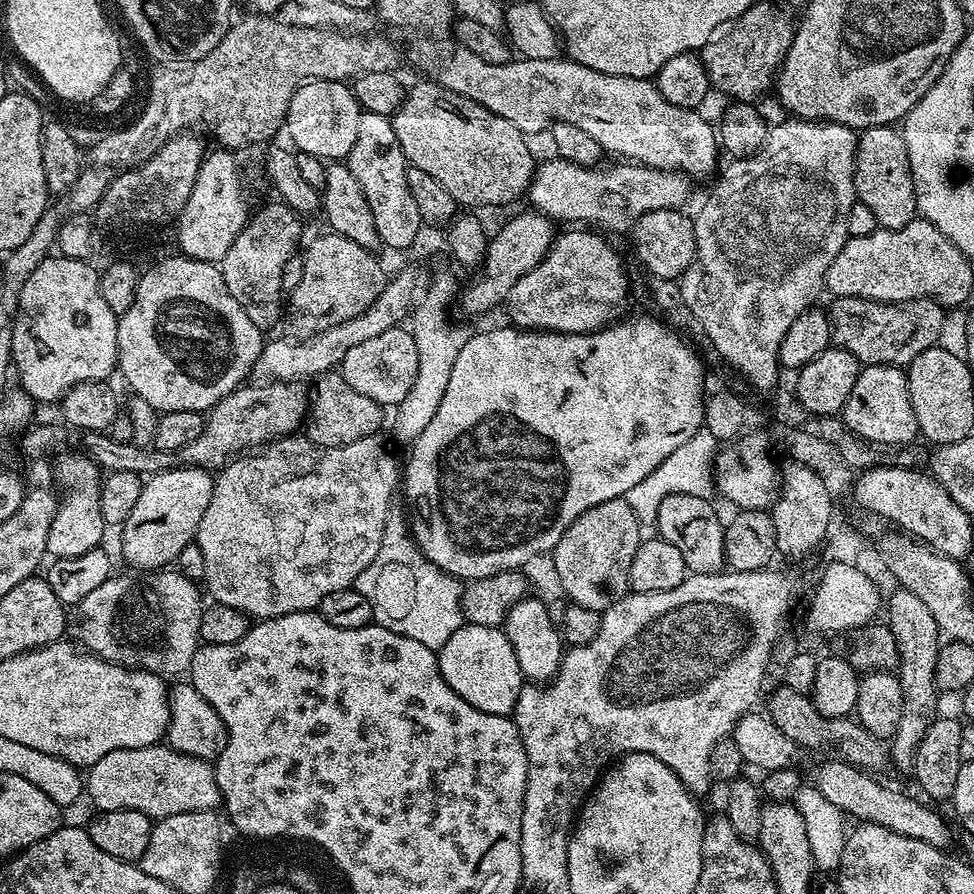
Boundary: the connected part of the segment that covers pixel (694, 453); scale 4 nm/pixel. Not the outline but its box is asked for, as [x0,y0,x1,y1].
[626,428,718,526]

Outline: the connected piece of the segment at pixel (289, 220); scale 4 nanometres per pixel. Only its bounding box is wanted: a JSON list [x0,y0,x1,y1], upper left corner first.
[218,201,303,332]

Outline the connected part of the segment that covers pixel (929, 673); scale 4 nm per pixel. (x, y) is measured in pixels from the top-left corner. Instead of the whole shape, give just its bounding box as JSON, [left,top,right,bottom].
[886,587,942,773]

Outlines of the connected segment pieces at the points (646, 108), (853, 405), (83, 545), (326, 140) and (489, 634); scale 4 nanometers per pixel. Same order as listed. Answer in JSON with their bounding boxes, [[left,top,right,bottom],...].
[[417,40,718,178],[842,364,920,446],[47,451,106,560],[286,80,362,162],[438,622,526,717]]

